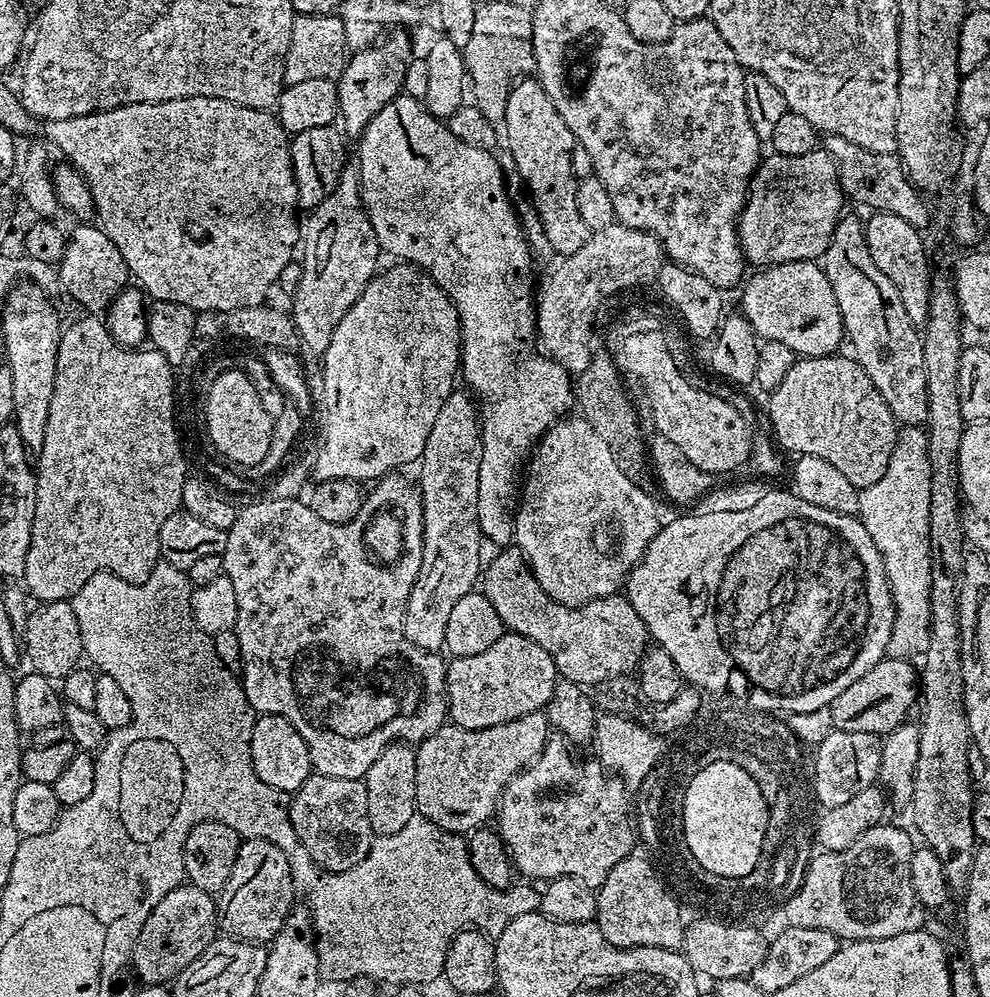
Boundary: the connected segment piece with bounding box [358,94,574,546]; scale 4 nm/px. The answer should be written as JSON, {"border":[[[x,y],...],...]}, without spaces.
{"border":[[[401,94],[387,104],[386,106],[382,106],[382,110],[378,110],[376,114],[374,114],[374,118],[369,124],[366,126],[364,133],[359,136],[358,144],[360,144],[360,160],[358,159],[358,167],[360,170],[360,197],[362,198],[362,202],[364,203],[364,209],[368,212],[368,217],[370,218],[370,222],[374,226],[374,234],[380,240],[381,249],[385,253],[388,252],[392,256],[392,258],[399,258],[401,261],[404,262],[411,262],[416,265],[417,268],[423,268],[427,271],[428,275],[434,278],[434,282],[438,282],[438,286],[442,286],[442,290],[445,294],[448,295],[449,298],[452,299],[454,302],[454,306],[458,310],[458,318],[460,319],[460,372],[462,373],[462,380],[464,376],[464,380],[466,383],[469,384],[471,391],[474,393],[475,399],[478,401],[478,409],[479,409],[479,421],[480,421],[480,434],[481,434],[481,466],[478,469],[478,522],[480,523],[480,531],[483,533],[483,539],[485,541],[493,540],[494,543],[500,544],[496,546],[505,545],[508,541],[511,541],[514,536],[514,513],[518,507],[518,493],[522,487],[522,477],[526,471],[526,461],[531,457],[532,449],[536,447],[539,439],[541,436],[544,435],[545,432],[548,431],[549,428],[552,427],[553,424],[556,423],[557,420],[561,419],[565,415],[564,412],[567,410],[568,407],[573,407],[574,404],[574,380],[570,373],[564,368],[563,364],[560,361],[555,360],[552,358],[551,355],[543,354],[544,356],[539,356],[538,353],[532,352],[532,343],[535,345],[538,340],[538,331],[536,328],[536,306],[534,303],[534,284],[532,288],[532,252],[528,249],[528,243],[530,243],[529,237],[526,235],[521,223],[520,217],[518,215],[517,209],[514,207],[512,209],[512,200],[508,197],[508,192],[504,189],[504,172],[500,169],[500,164],[498,161],[495,160],[494,157],[491,156],[490,153],[487,152],[486,149],[480,148],[484,147],[481,146],[479,143],[465,140],[463,136],[456,136],[448,128],[447,123],[441,117],[432,115],[431,112],[428,111],[427,107],[419,99],[416,99],[407,94]]]}

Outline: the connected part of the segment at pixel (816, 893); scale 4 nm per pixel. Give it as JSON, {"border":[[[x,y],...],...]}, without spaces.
{"border":[[[881,822],[873,826],[870,830],[866,830],[866,834],[862,834],[854,842],[850,842],[850,846],[846,846],[846,850],[835,853],[834,858],[827,864],[824,860],[812,858],[807,862],[807,872],[804,875],[804,883],[800,885],[795,893],[786,901],[786,917],[789,925],[797,924],[798,926],[814,926],[820,930],[830,930],[839,936],[841,941],[851,942],[854,940],[873,940],[874,938],[894,938],[894,934],[902,934],[909,931],[913,927],[912,911],[918,908],[916,895],[914,894],[914,886],[910,886],[910,858],[914,851],[914,843],[900,828],[895,828],[889,822]]]}

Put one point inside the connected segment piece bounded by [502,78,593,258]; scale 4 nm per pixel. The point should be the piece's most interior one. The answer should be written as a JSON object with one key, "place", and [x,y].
{"place":[551,161]}

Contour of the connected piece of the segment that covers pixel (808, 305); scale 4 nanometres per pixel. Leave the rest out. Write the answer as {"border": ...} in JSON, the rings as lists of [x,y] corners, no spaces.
{"border":[[[814,260],[784,261],[781,264],[770,264],[747,277],[743,285],[744,293],[740,296],[742,314],[752,323],[756,335],[761,341],[778,340],[790,346],[797,357],[831,356],[841,351],[840,343],[845,343],[846,333],[842,310],[838,298],[834,296],[834,286],[826,278],[823,267]]]}

